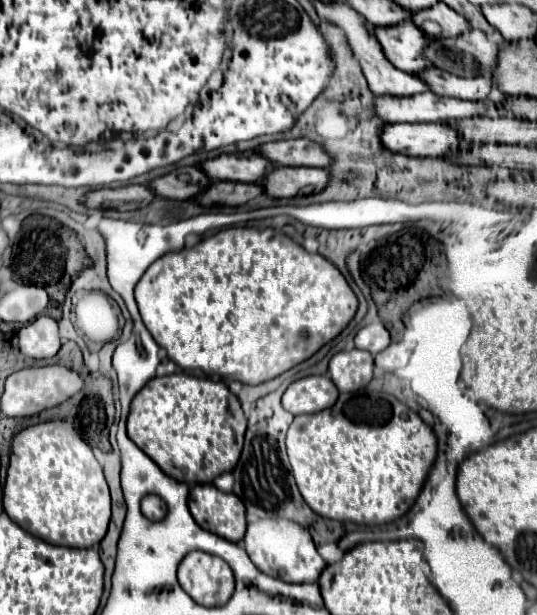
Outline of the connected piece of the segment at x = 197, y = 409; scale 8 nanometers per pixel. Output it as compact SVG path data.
M186 373L154 377L132 399L128 415L128 437L172 479L188 485L212 483L218 475L236 467L244 444L247 418L239 399L230 393L224 381L214 383L210 379L196 379Z

